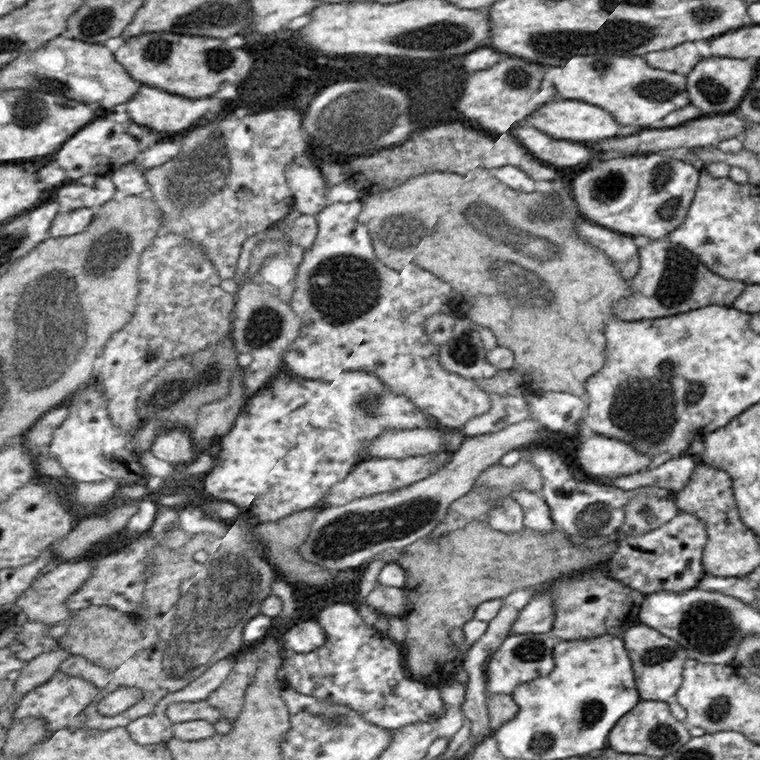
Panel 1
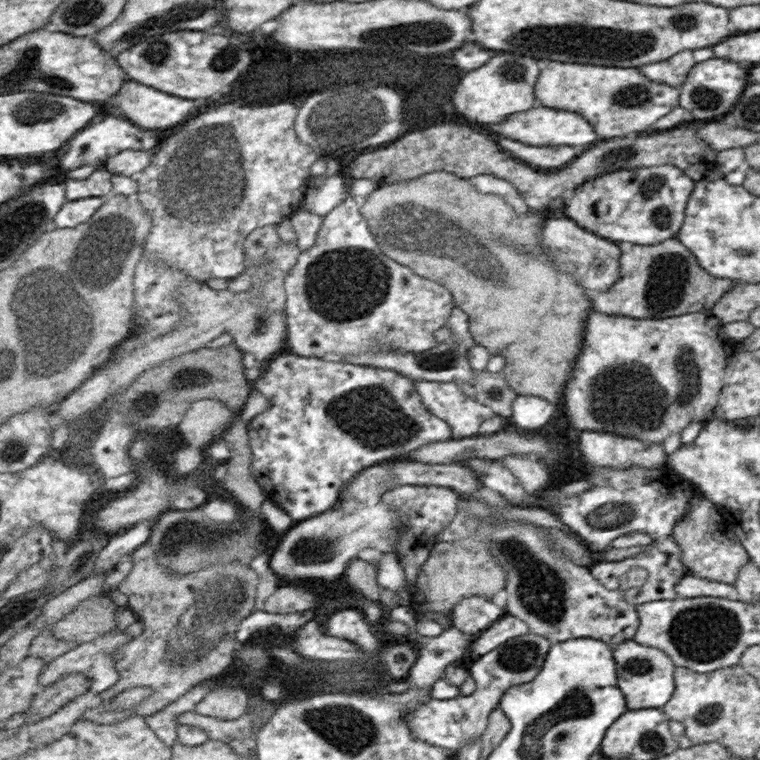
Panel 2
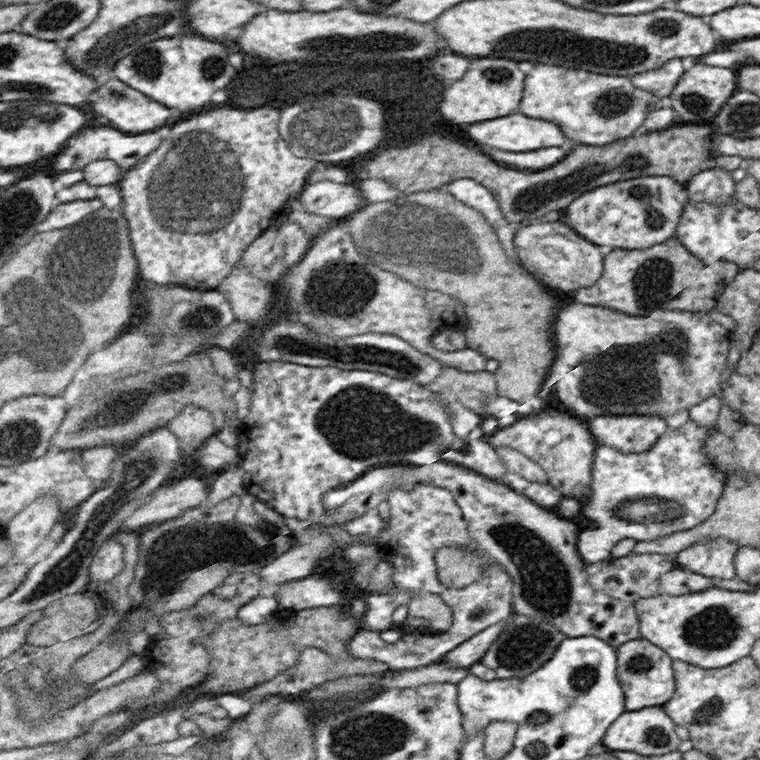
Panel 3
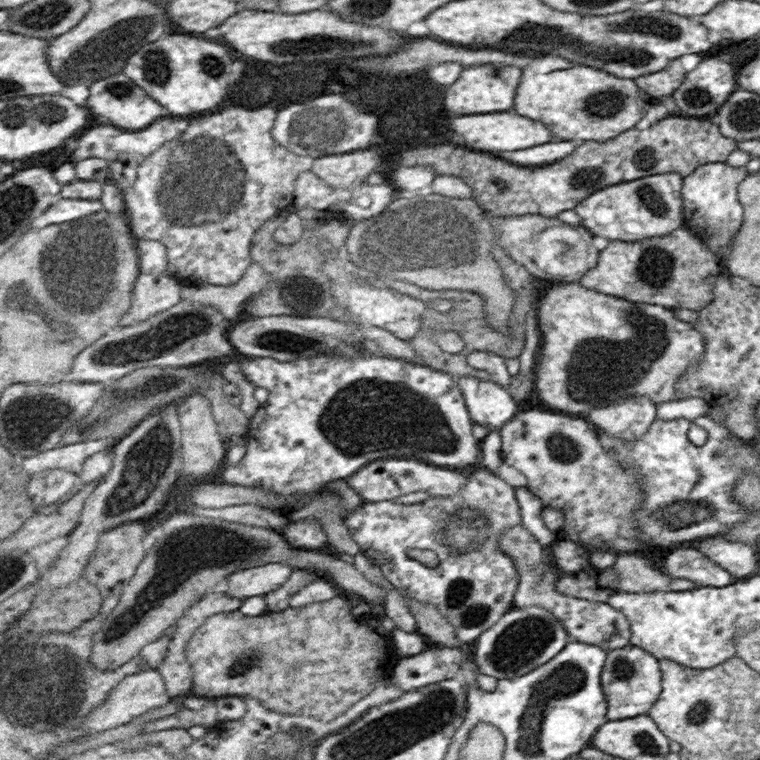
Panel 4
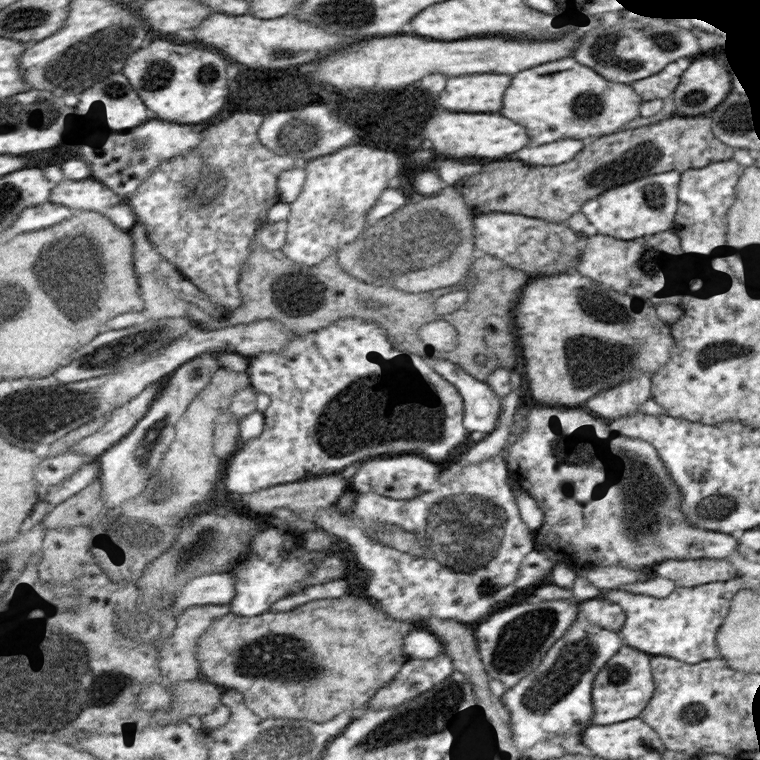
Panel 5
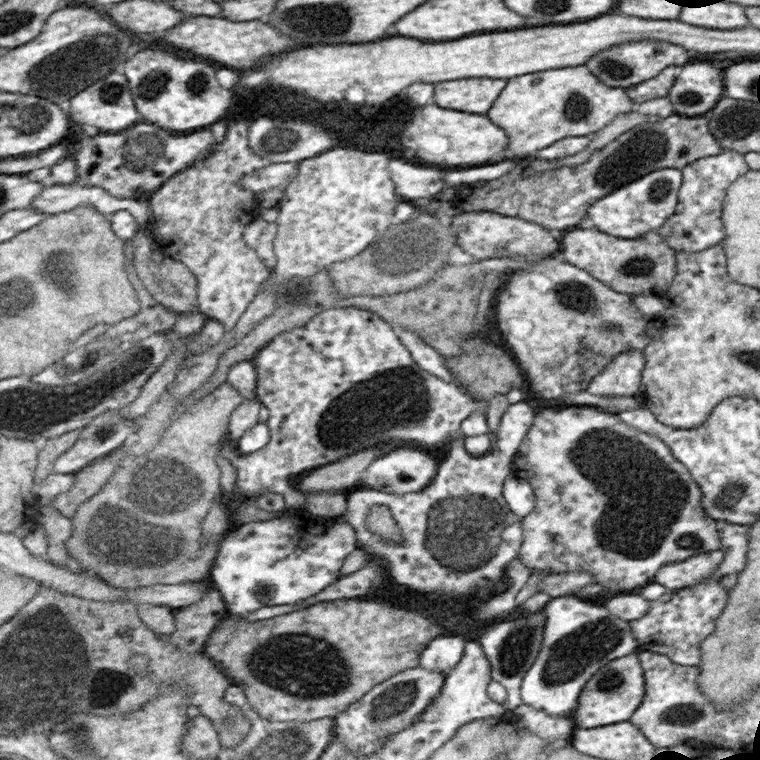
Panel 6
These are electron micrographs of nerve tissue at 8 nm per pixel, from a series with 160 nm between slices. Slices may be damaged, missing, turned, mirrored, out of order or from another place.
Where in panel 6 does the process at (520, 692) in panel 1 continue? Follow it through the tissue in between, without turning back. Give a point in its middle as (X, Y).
(579, 638)

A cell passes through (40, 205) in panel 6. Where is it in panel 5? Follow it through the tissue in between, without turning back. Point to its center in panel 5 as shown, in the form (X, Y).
(90, 195)

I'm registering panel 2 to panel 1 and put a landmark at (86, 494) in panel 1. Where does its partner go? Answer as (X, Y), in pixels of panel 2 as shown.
(91, 488)

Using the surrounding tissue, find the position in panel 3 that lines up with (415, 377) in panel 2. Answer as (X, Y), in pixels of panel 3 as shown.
(408, 381)

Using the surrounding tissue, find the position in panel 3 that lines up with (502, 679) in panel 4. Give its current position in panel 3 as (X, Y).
(509, 675)

